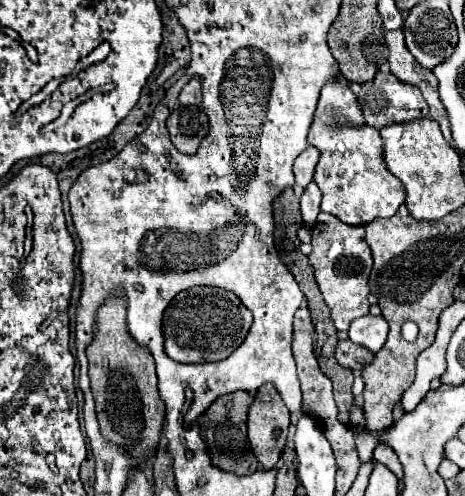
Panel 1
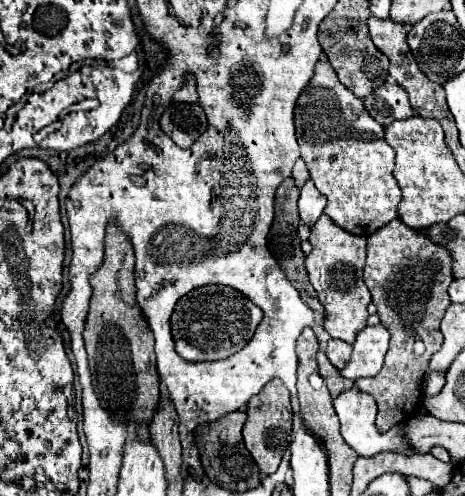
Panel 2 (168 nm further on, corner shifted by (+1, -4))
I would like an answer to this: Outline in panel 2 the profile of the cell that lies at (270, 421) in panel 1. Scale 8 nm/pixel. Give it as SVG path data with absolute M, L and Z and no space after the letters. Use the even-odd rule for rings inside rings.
M276 378L268 382L256 396L248 402L248 420L244 424L244 442L252 458L256 460L262 474L276 472L284 450L292 442L292 408L290 408L290 394L286 386Z

